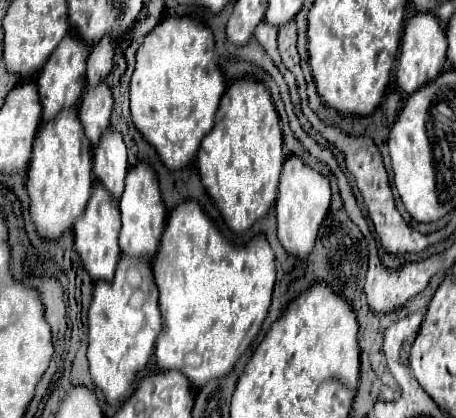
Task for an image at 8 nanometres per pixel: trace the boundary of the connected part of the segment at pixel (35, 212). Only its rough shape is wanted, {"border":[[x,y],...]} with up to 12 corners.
{"border":[[70,107],[34,141],[26,189],[44,239],[72,231],[92,149]]}

